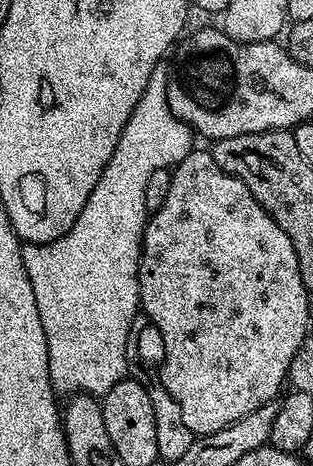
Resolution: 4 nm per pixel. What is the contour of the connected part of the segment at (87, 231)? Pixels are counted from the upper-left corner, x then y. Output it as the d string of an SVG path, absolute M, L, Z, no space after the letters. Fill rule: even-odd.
M163 64L156 66L153 76L149 76L149 84L145 84L145 92L141 92L141 100L137 100L137 108L133 108L133 116L129 116L129 124L125 124L121 140L117 140L117 148L113 156L109 156L101 180L97 180L93 192L89 192L89 200L85 200L85 208L81 208L81 216L77 216L73 228L53 242L23 246L23 263L33 284L33 300L37 300L41 328L45 328L51 383L55 391L63 393L64 390L67 396L76 392L102 396L129 374L127 344L133 338L131 325L141 314L139 257L143 229L149 217L145 208L145 184L149 184L153 172L175 167L193 149L191 127L173 116L173 108L169 108L168 77L168 67Z

